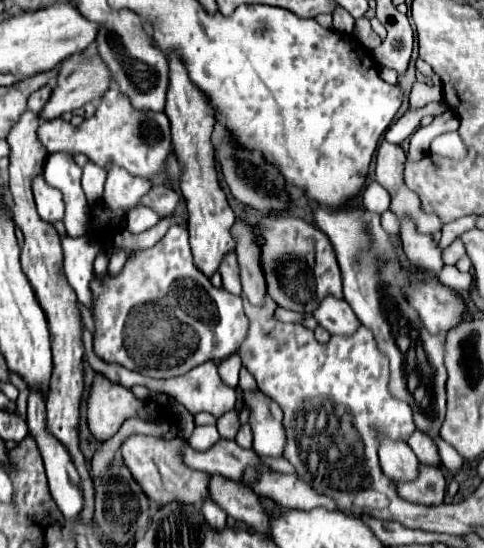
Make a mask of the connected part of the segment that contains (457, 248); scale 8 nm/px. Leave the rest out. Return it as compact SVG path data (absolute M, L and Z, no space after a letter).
M454 240L448 248L444 248L444 262L446 264L456 264L464 254L466 254L464 242L462 240Z

